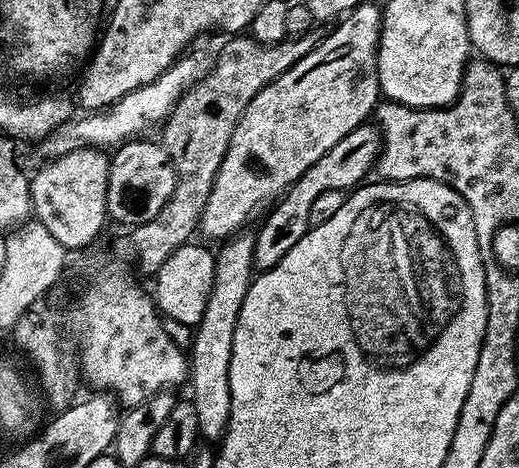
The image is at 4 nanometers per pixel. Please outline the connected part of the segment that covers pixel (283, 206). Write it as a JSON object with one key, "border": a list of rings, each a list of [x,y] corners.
{"border":[[[374,125],[352,129],[348,137],[336,141],[336,145],[332,145],[332,149],[328,149],[328,153],[324,153],[324,157],[320,157],[320,161],[312,165],[312,169],[305,171],[293,185],[286,188],[281,198],[265,212],[266,220],[254,235],[254,267],[259,272],[275,267],[284,258],[284,253],[288,253],[288,249],[292,249],[292,245],[296,245],[296,241],[300,241],[300,237],[304,237],[310,230],[312,201],[316,201],[316,197],[320,197],[320,193],[325,191],[346,193],[359,186],[367,178],[365,175],[375,170],[380,152],[382,133]]]}

